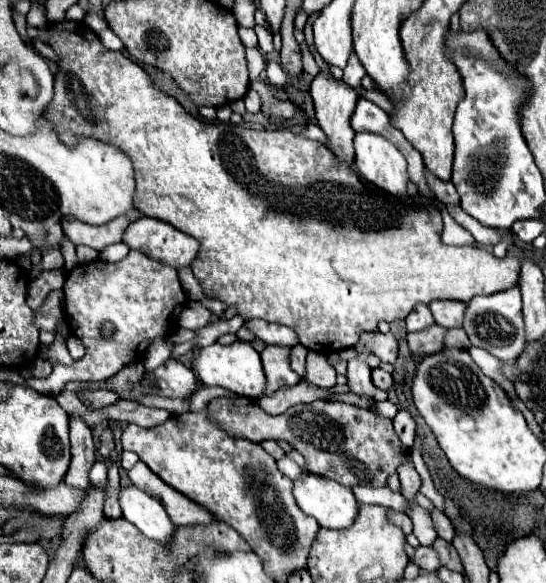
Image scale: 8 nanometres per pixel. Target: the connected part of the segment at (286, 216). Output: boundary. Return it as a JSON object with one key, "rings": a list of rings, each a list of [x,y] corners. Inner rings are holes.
{"rings":[[[58,22],[50,26],[50,46],[60,56],[58,62],[58,74],[54,78],[54,100],[50,102],[46,110],[46,118],[52,120],[58,126],[58,132],[66,144],[72,144],[76,136],[88,136],[96,138],[100,142],[112,144],[120,148],[134,166],[134,178],[136,178],[136,194],[134,194],[134,208],[140,210],[144,216],[162,218],[164,222],[172,224],[174,228],[190,234],[200,242],[200,250],[192,262],[192,272],[204,292],[208,292],[212,298],[224,302],[226,306],[234,306],[236,314],[244,318],[244,322],[250,320],[266,320],[276,322],[292,328],[300,342],[314,352],[320,352],[324,356],[330,356],[334,352],[352,348],[358,344],[360,336],[364,332],[370,332],[378,326],[380,320],[392,322],[406,318],[416,304],[430,304],[432,300],[458,300],[468,302],[470,298],[478,294],[496,294],[510,290],[518,286],[520,280],[520,268],[522,268],[522,256],[518,252],[508,252],[504,258],[496,258],[492,252],[480,248],[480,246],[448,246],[442,244],[442,212],[428,202],[428,208],[420,208],[418,202],[414,202],[410,196],[404,198],[404,202],[390,202],[388,194],[380,190],[378,186],[370,186],[364,182],[346,162],[340,162],[324,144],[304,138],[300,134],[294,134],[286,128],[278,130],[254,130],[254,128],[242,128],[236,124],[224,124],[224,122],[204,122],[194,116],[190,116],[172,96],[156,92],[154,84],[150,82],[148,74],[130,58],[126,58],[122,52],[110,52],[104,50],[98,36],[84,24],[84,22]]]}

